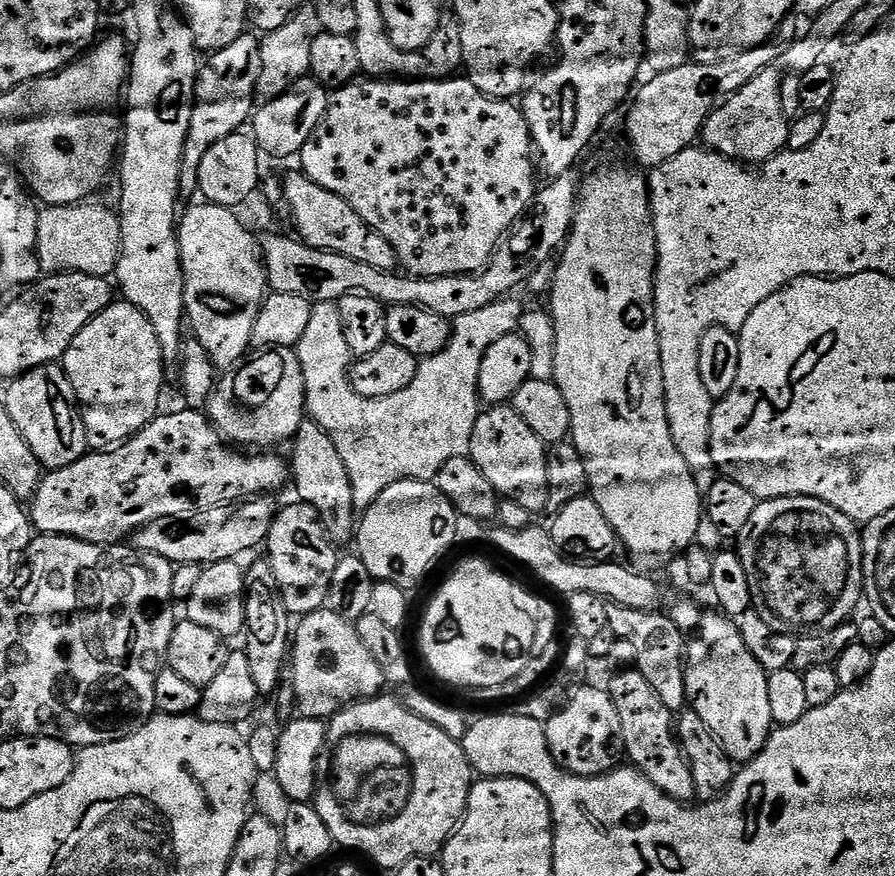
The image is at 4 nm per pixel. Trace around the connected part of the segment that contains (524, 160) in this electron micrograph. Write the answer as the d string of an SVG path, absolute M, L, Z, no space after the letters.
M357 78L343 88L337 88L328 97L328 109L322 122L314 130L312 137L298 157L303 175L311 178L315 184L338 194L390 246L394 246L399 267L410 276L467 276L482 272L492 259L493 252L511 232L512 225L528 211L536 198L538 183L538 164L534 159L532 135L523 111L515 108L512 100L495 100L492 96L482 94L474 82L466 78L449 78L447 80L402 80L399 78Z

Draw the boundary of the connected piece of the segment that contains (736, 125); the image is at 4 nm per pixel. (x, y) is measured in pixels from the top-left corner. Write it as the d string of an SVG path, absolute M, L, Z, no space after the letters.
M776 66L762 70L758 78L750 78L750 82L742 86L742 90L738 90L721 108L716 109L714 125L716 124L716 132L720 135L718 148L725 156L749 165L756 164L752 166L760 166L765 160L785 151L787 144L784 143L788 140L790 120L784 116L782 110L780 70Z

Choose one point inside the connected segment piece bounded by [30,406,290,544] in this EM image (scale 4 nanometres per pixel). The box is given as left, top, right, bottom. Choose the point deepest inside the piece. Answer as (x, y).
(178, 464)

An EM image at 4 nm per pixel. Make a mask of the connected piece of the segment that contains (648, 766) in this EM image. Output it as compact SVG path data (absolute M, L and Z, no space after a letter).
M620 670L609 684L606 691L612 695L614 706L618 706L618 718L622 722L624 750L631 767L637 768L658 790L670 798L692 802L696 800L694 774L690 770L680 741L674 731L674 714L658 699L658 693L650 687L650 682L642 678L635 670Z

